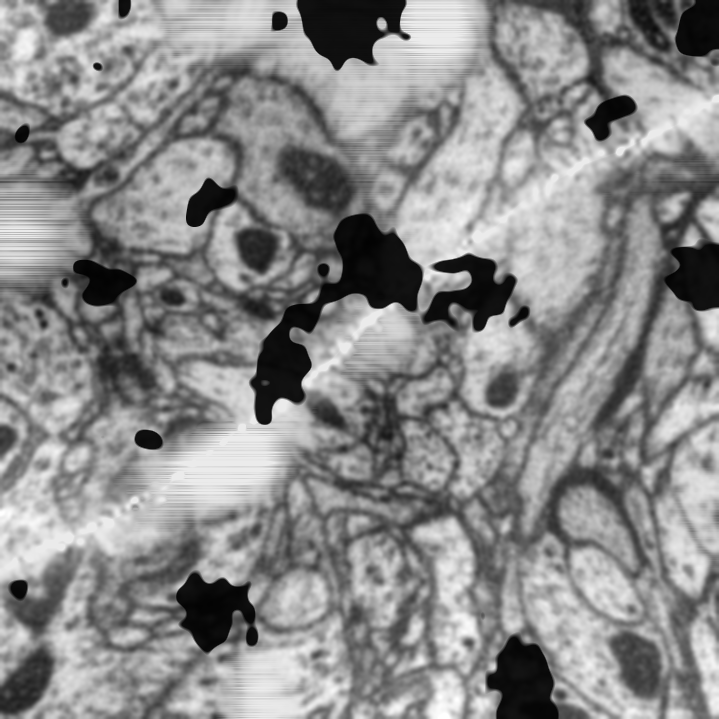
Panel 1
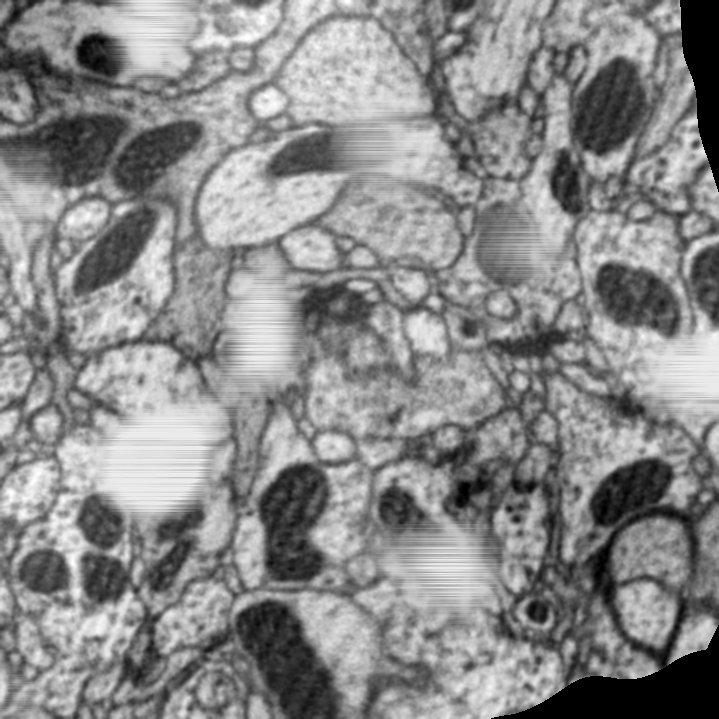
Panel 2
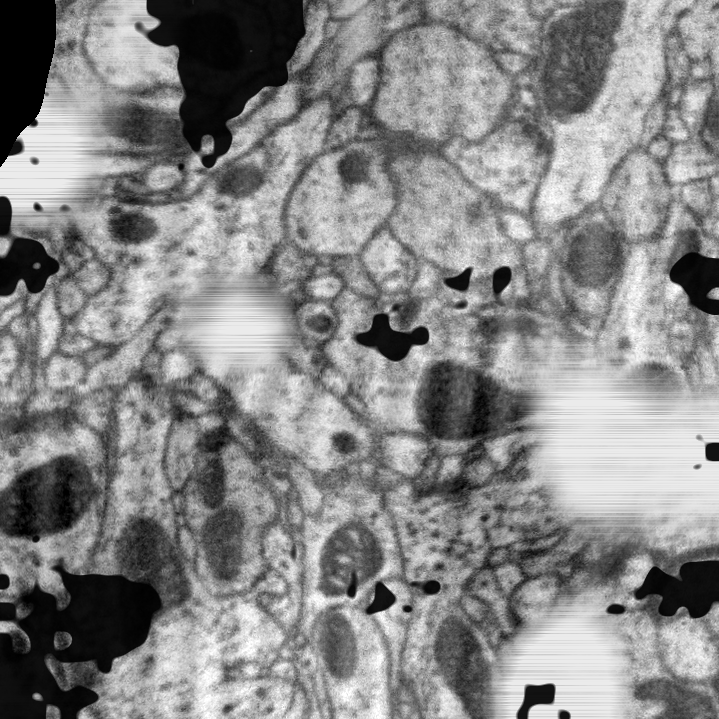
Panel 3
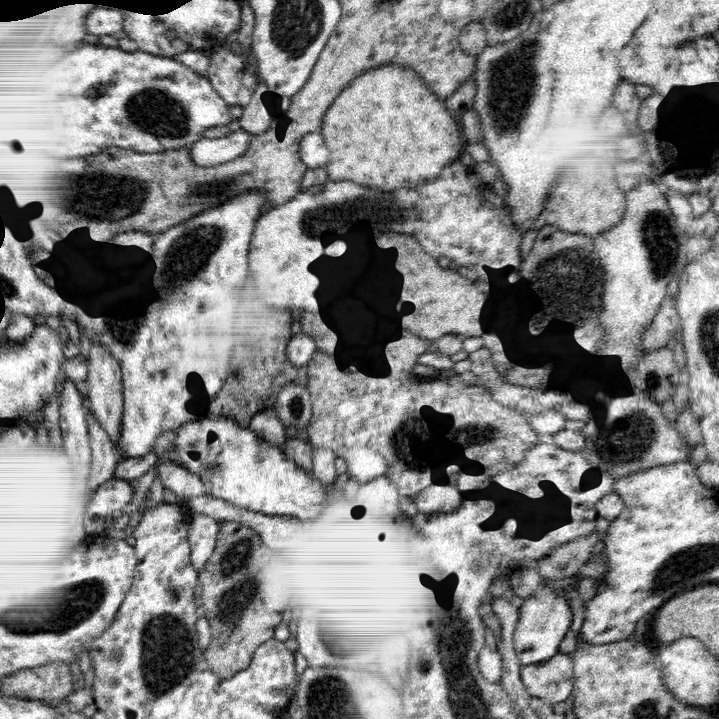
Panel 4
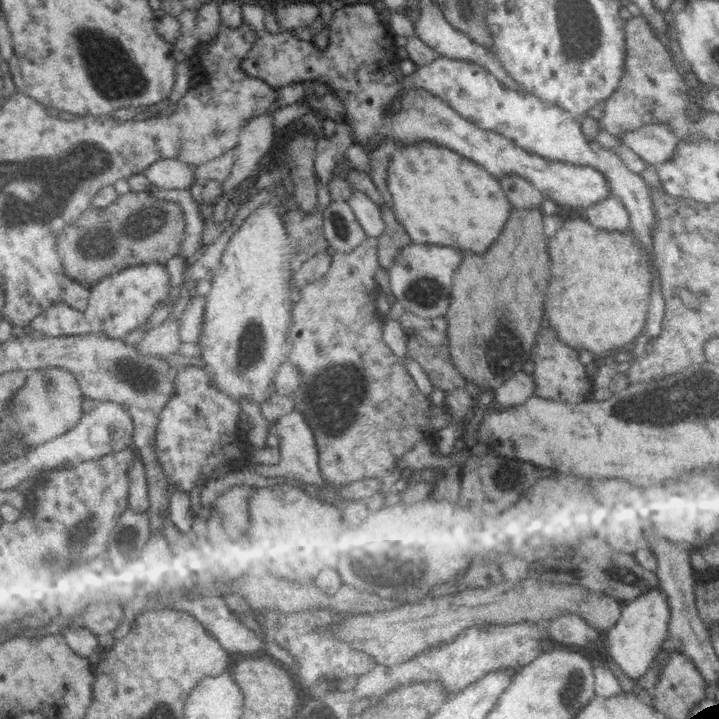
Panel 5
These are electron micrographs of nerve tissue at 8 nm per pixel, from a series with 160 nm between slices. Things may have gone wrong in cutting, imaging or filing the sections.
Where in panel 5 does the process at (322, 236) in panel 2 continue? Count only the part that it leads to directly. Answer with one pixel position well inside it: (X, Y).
(420, 281)

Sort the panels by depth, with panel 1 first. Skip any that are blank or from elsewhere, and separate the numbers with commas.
1, 5, 3, 4, 2

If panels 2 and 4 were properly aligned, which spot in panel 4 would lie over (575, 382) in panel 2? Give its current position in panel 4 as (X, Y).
(660, 452)

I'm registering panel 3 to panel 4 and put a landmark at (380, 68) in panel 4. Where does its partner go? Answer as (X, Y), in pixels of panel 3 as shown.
(444, 10)

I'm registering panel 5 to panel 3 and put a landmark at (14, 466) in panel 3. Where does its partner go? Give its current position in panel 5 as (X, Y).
(114, 17)

